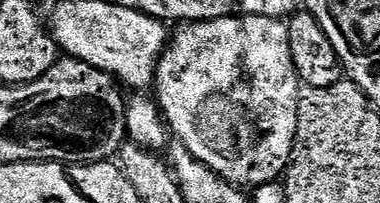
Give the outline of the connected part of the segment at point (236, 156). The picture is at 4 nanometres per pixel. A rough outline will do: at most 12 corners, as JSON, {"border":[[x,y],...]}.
{"border":[[191,21],[157,61],[170,134],[231,185],[293,150],[289,26]]}

